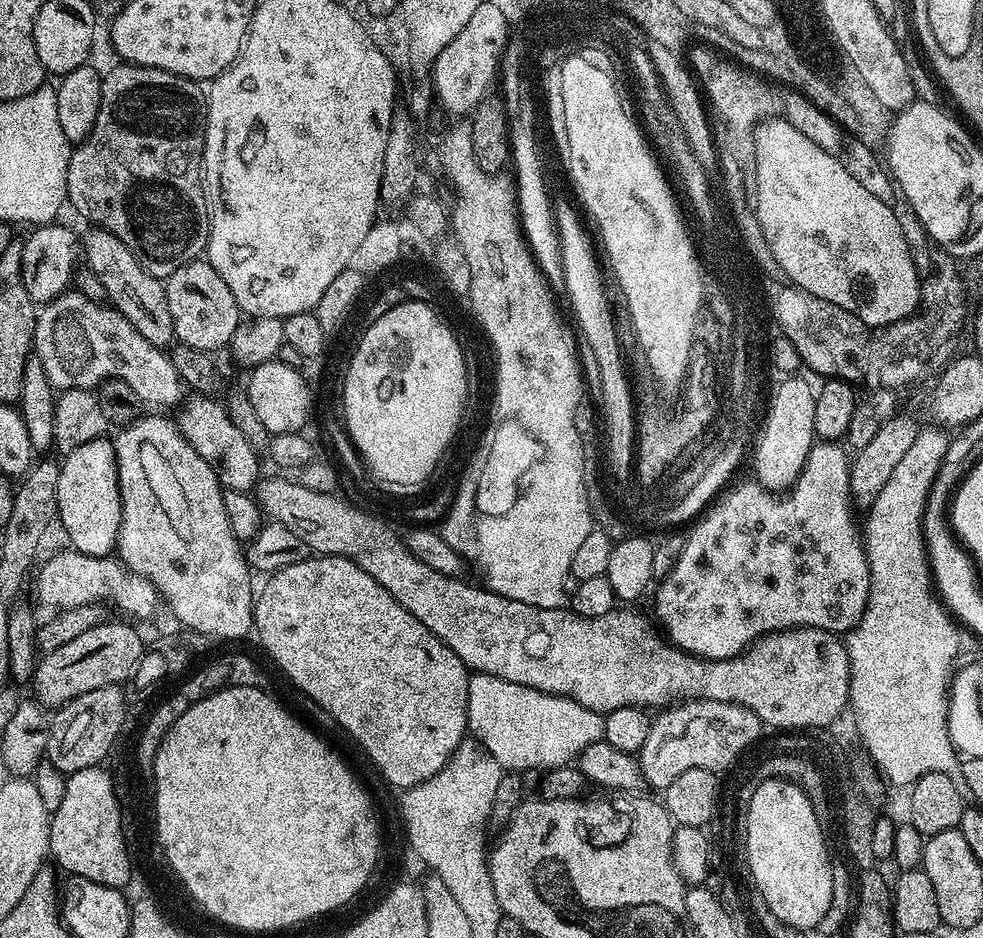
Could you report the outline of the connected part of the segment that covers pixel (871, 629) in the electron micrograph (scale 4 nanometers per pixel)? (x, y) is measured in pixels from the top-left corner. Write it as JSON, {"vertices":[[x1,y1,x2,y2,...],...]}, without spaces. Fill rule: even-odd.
{"vertices":[[872,520,862,528,864,538,864,549,868,555,868,565,870,566,870,592,866,602,866,610,858,622,858,626,847,633,846,647,848,649,848,661,850,662,850,694,848,703,850,705,851,722,860,735,860,743,863,751,868,751,868,756,872,759,872,764,889,780,892,784,905,784,911,786,918,778,922,778,931,772,946,772,949,774,957,771,958,752,953,747,951,736,948,733,948,699,950,681,954,675,954,665,956,662,952,658,952,646,956,646,956,632,952,629,952,619,949,609,942,603,937,589,934,587,934,572,930,565,930,557,924,538,924,524,916,520]]}

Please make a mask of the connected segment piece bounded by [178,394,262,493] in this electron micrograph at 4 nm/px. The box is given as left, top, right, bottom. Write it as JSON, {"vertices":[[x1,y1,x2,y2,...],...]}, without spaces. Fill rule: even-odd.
{"vertices":[[196,394,192,398,193,400,188,405,185,403,179,409,179,412,181,411,180,420,178,419,180,433,184,435,186,442,190,442,190,446,194,446,198,454,202,455,203,460,214,469,223,487,236,489,239,492,253,491,262,474,258,464,260,458,246,442,243,434,238,431,238,426,234,426,234,422,228,417,227,407,223,403,219,404,211,395]]}

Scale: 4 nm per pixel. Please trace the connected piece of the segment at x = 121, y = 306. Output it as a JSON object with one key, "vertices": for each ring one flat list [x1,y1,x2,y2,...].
{"vertices":[[95,226,87,229,89,232,82,236,82,256,88,259,86,268,93,271,98,279,105,286,107,303,121,312,150,342,155,348,167,349,173,343,176,331,174,322,170,318,170,302,164,293,164,285,161,277,152,276,141,265,140,260,114,234,107,232,105,228]]}

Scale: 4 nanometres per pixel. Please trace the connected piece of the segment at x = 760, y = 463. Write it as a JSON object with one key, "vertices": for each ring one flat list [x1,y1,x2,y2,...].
{"vertices":[[784,378,775,385,768,403,768,413,755,437,756,444,754,440,755,479,777,494,791,488,793,482,800,477,800,471,810,454,816,436,814,430,816,392,806,381,798,379]]}

